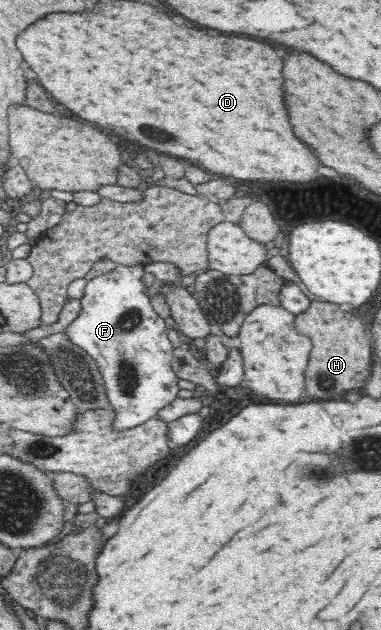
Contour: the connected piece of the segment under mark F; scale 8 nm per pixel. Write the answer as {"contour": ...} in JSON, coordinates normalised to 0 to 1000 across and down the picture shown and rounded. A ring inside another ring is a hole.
{"contour":[[[375,417],[307,419],[294,432],[241,441],[228,448],[220,470],[210,473],[215,492],[178,521],[184,541],[213,551],[223,560],[247,570],[278,611],[281,630],[291,646],[304,652],[304,679],[315,683],[352,679],[381,673],[388,667],[415,662],[420,651],[444,644],[467,632],[467,605],[451,579],[459,556],[441,540],[441,521],[430,505],[423,505],[399,487],[388,460],[373,448],[378,438]]]}

